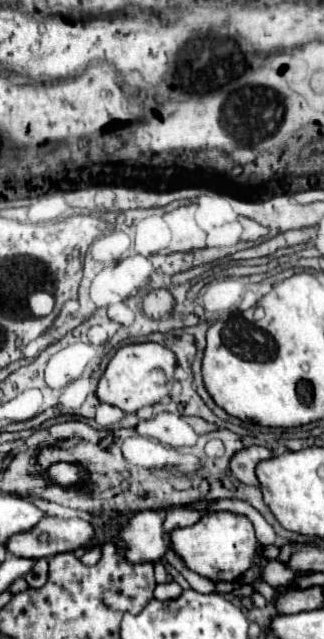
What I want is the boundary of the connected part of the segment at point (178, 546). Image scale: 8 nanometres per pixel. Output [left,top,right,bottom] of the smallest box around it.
[169,512,263,582]

